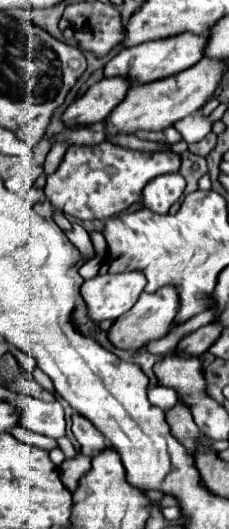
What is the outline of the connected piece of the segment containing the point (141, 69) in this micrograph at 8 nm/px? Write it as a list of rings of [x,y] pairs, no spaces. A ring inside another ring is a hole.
[[[179,33],[179,35],[167,37],[163,41],[147,41],[137,47],[127,47],[105,65],[105,77],[123,75],[123,77],[131,77],[135,83],[147,83],[147,81],[171,77],[171,73],[179,73],[183,69],[189,69],[197,61],[201,61],[205,55],[205,45],[207,45],[205,35]]]

